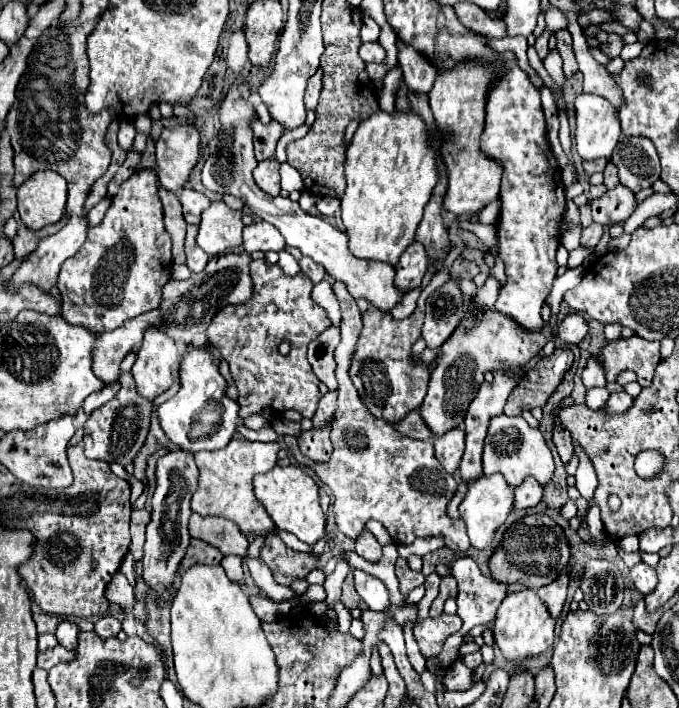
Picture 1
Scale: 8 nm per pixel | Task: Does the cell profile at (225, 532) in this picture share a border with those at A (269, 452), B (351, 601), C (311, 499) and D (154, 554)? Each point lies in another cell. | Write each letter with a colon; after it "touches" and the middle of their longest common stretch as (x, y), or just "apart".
A: touches (225, 518)
B: apart
C: apart
D: touches (187, 525)

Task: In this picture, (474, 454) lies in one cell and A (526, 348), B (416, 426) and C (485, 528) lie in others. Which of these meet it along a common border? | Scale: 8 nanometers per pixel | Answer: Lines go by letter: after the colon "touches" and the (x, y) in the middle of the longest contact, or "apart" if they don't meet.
A: touches (470, 403)
B: apart
C: touches (474, 478)

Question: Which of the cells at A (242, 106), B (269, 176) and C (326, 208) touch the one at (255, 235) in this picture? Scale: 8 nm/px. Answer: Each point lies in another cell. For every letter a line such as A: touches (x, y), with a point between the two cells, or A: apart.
A: touches (273, 228)
B: apart
C: apart

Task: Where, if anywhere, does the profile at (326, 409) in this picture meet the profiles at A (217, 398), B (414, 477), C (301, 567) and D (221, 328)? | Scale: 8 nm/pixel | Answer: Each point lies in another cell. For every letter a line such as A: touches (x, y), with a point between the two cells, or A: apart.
A: apart
B: touches (336, 407)
C: apart
D: touches (316, 406)

